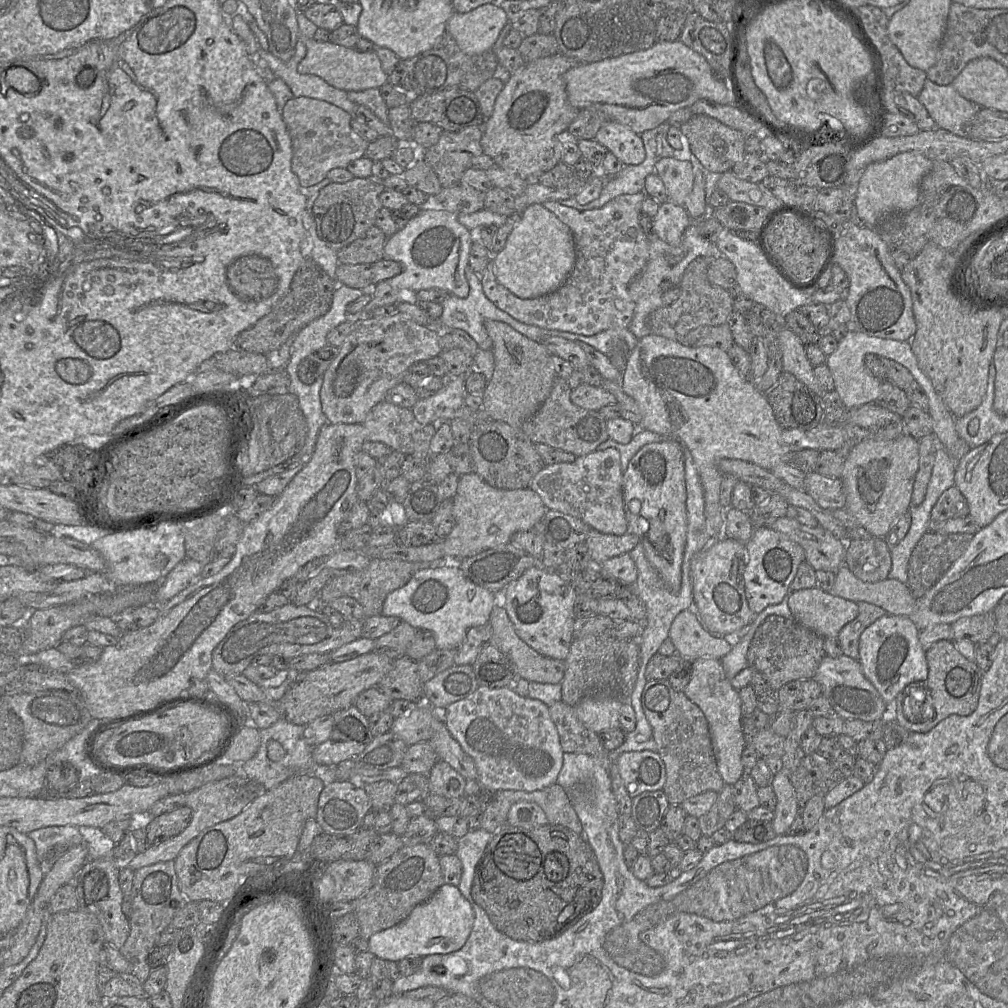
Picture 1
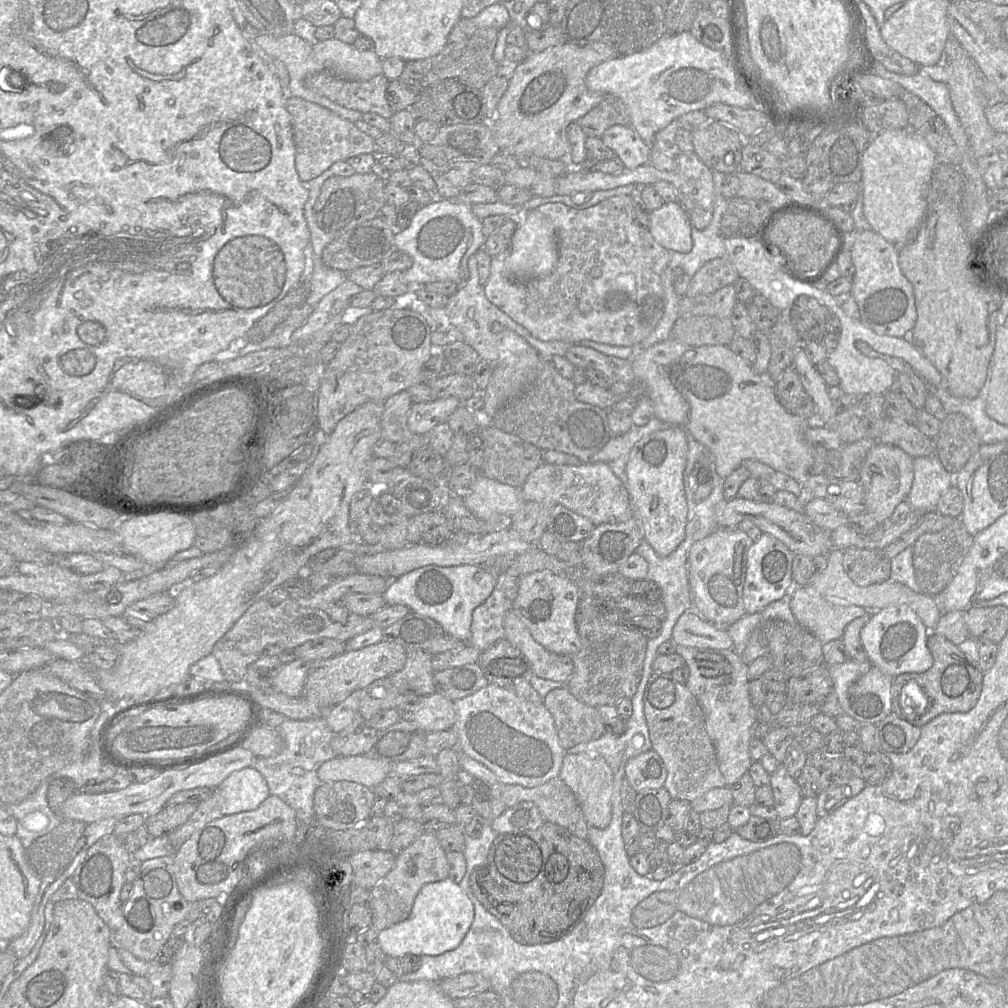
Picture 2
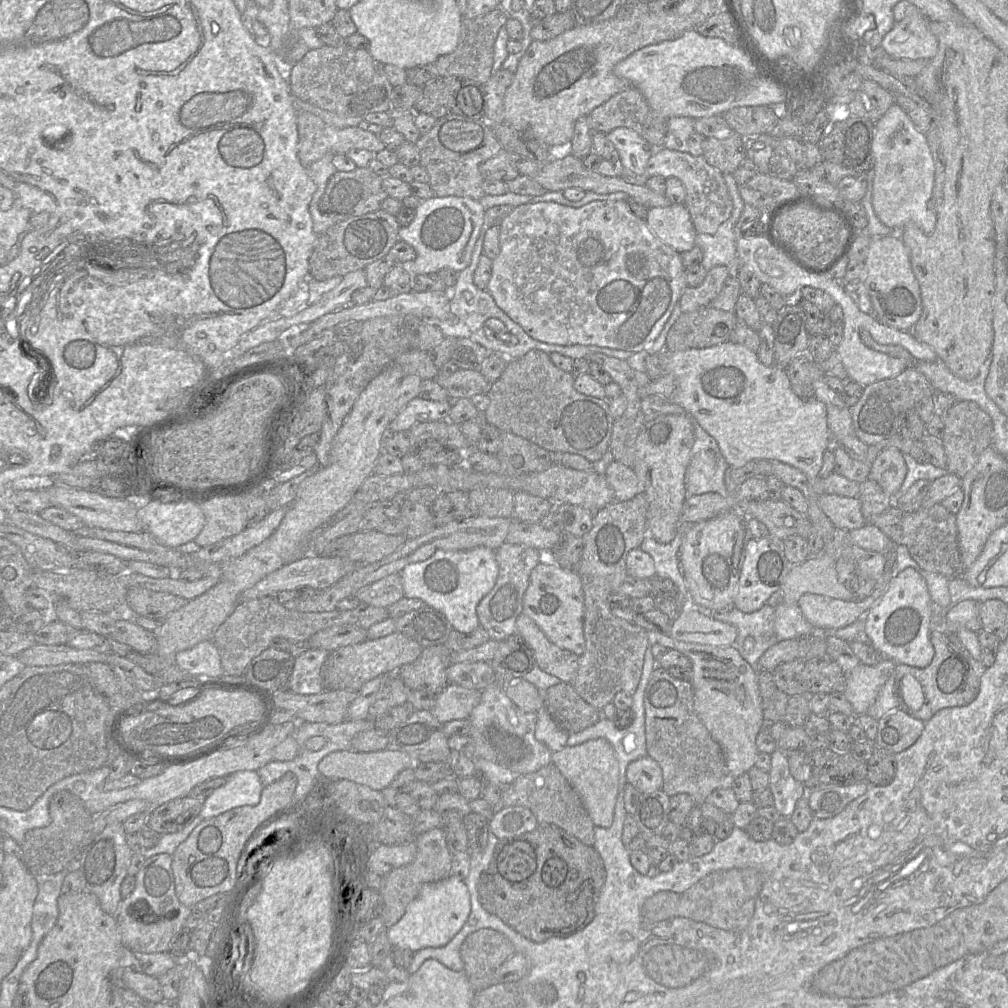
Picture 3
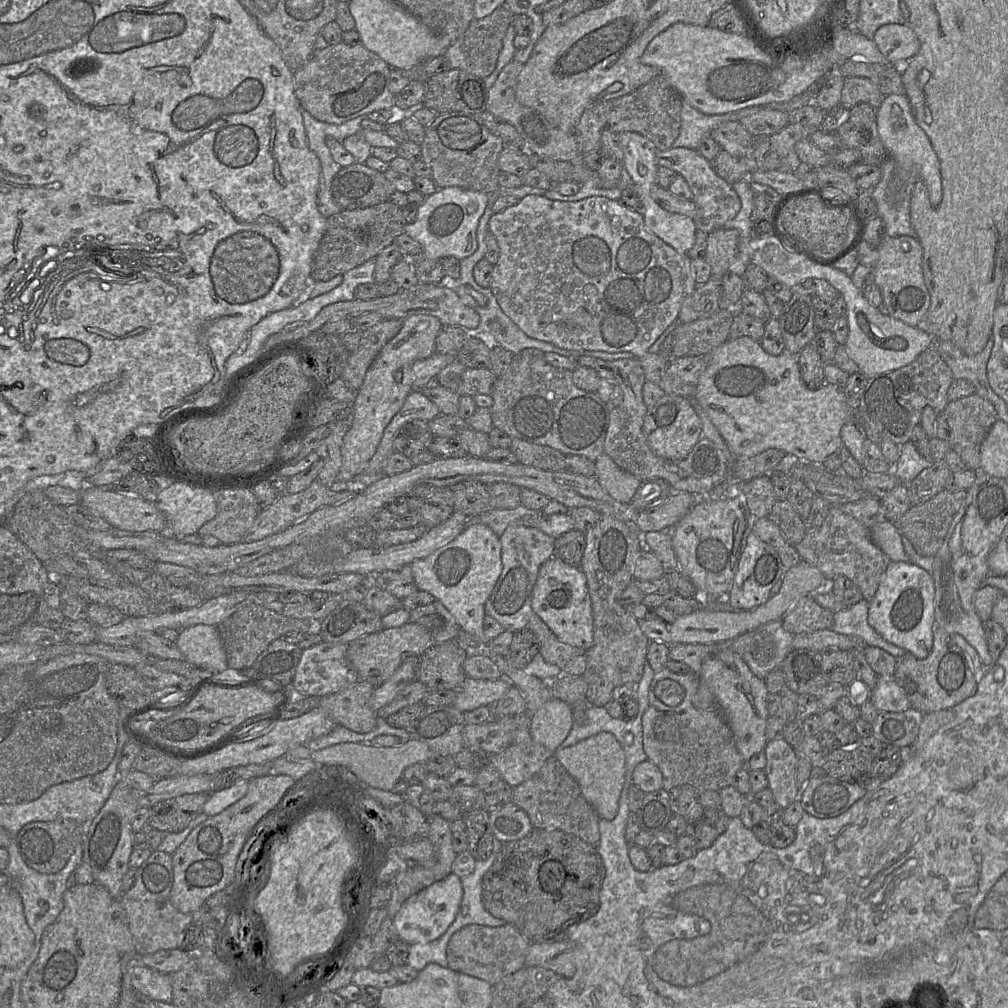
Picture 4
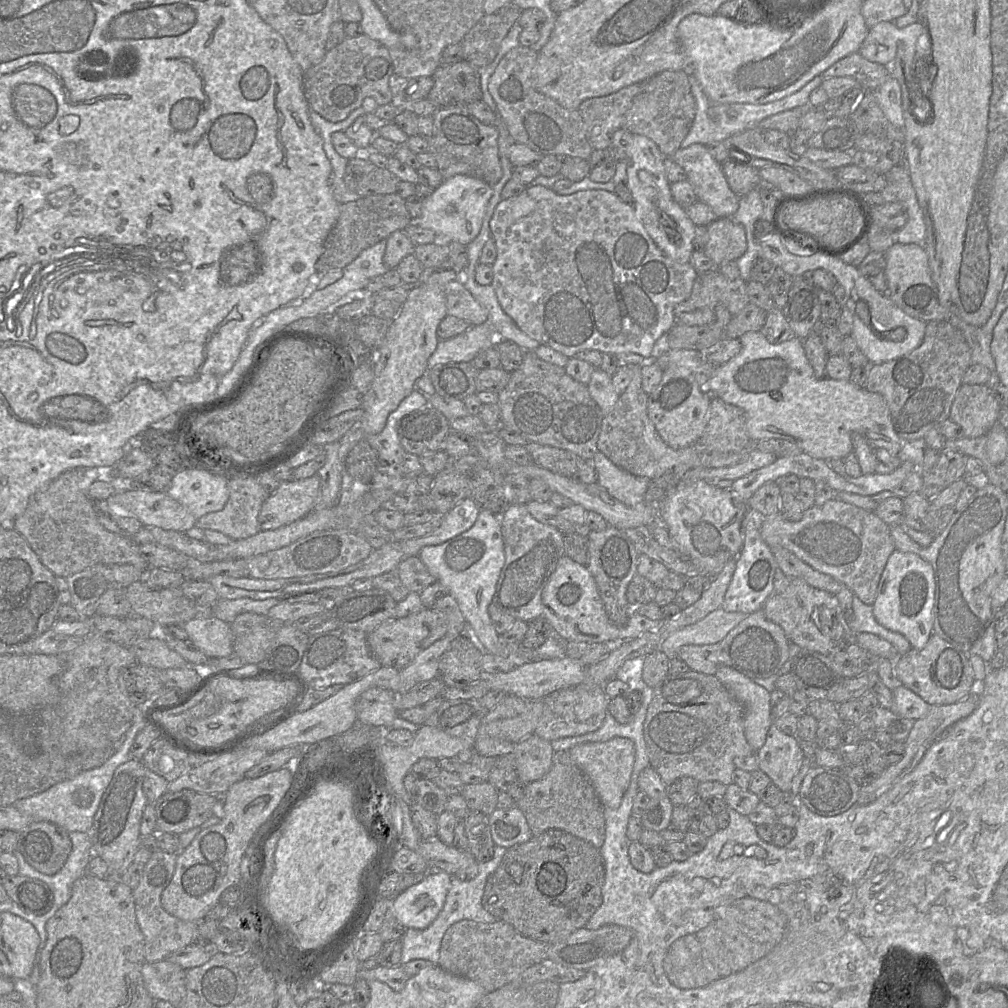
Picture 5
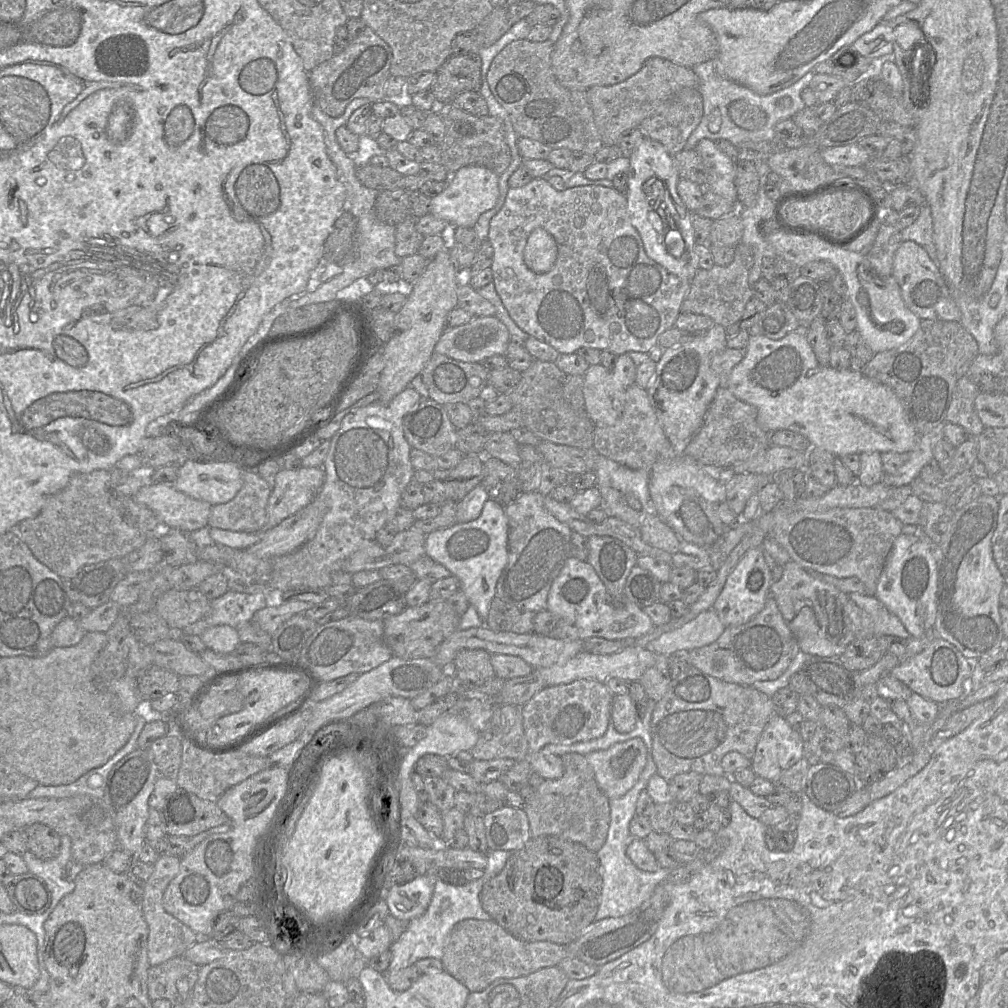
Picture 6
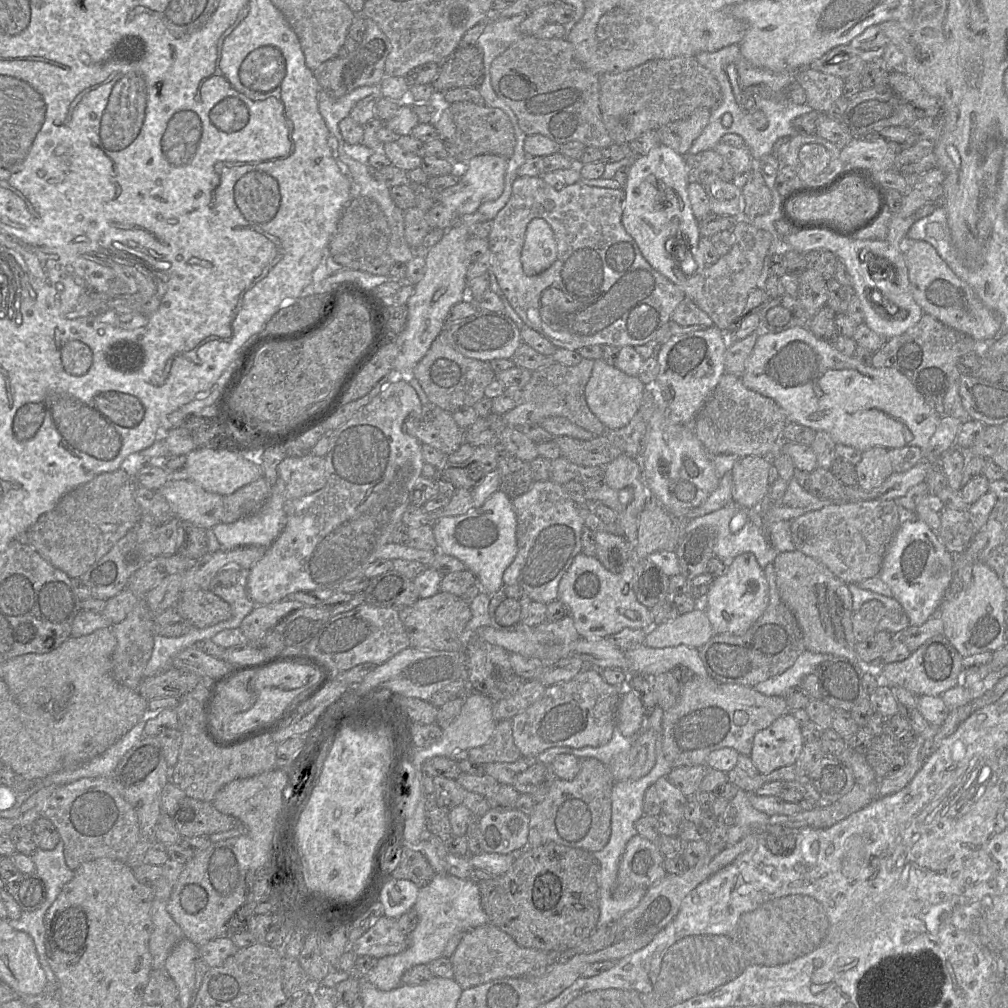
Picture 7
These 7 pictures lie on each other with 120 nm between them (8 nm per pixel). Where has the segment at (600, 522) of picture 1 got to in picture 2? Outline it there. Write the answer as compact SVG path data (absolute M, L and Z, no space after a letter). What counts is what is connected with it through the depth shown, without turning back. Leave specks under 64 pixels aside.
M587 462L579 466L544 463L528 475L520 490L526 501L562 505L587 518L594 526L625 522L633 517L623 480L604 462Z

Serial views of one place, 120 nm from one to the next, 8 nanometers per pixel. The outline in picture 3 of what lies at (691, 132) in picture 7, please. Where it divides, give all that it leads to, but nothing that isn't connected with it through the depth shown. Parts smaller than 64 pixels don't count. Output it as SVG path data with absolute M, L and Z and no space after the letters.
M634 87L614 95L605 103L596 107L589 115L589 126L593 131L609 134L616 128L625 127L634 130L642 138L647 140L654 148L661 148L667 134L667 122L669 119L655 112L643 94Z

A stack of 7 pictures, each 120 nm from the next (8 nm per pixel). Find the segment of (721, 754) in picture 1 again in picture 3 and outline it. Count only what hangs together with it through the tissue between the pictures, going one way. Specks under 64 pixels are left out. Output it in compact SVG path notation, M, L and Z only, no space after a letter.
M648 631L650 638L668 649L677 650L692 662L691 684L694 693L695 711L708 729L712 738L720 745L727 767L734 778L747 773L757 760L759 751L756 738L764 726L757 669L753 668L734 645L712 646L679 641L667 632Z

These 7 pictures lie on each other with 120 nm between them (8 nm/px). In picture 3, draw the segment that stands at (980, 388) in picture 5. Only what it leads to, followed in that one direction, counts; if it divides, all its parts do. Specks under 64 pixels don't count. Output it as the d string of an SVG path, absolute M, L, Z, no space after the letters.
M973 401L955 403L941 413L944 423L942 444L947 456L947 472L963 478L978 462L981 453L991 445L993 422L989 414Z

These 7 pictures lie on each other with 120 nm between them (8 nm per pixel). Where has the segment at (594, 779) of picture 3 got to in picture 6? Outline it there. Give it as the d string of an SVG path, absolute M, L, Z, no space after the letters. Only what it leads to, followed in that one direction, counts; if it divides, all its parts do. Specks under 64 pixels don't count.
M634 738L606 750L588 753L585 758L593 769L599 788L609 799L614 799L625 795L639 780L646 765L647 748L642 739Z

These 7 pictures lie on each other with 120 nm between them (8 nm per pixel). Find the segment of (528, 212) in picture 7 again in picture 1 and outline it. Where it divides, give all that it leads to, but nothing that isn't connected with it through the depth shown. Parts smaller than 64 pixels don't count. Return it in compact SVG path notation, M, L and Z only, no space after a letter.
M644 192L624 194L615 197L603 207L579 211L558 201L548 201L543 206L569 227L575 244L575 264L565 283L555 292L533 299L521 299L501 285L495 276L495 263L487 264L482 274L482 287L486 297L499 309L514 319L542 329L559 330L585 336L592 336L614 328L629 328L635 303L628 292L629 283L644 269L649 260L648 235L639 223Z

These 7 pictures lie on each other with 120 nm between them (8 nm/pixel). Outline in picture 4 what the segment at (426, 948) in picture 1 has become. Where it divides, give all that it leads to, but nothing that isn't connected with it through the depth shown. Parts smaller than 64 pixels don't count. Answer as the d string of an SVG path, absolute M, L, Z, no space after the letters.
M450 873L444 879L410 896L393 918L393 924L399 939L409 945L428 943L438 939L454 921L459 911L462 897L462 881L454 873Z

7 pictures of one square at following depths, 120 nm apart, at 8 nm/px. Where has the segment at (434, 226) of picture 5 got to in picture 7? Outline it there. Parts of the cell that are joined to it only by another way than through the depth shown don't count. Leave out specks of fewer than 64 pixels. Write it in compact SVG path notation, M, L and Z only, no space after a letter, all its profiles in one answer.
M480 155L460 168L459 182L439 193L439 203L459 215L472 214L485 202L497 200L504 191L508 160L497 155Z

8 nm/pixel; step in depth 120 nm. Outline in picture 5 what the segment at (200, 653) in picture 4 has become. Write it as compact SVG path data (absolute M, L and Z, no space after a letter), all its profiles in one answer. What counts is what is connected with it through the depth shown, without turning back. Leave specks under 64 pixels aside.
M214 616L195 617L183 625L189 640L209 658L223 658L233 651L230 624Z

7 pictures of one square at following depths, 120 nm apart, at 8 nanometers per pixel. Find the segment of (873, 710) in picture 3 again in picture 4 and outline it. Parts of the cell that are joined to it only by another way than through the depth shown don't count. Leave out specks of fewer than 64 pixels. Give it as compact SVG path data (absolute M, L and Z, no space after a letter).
M879 676L869 699L879 712L904 712L911 708L910 701L894 676Z

